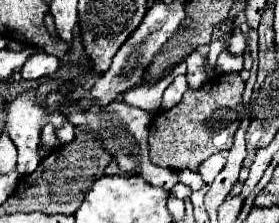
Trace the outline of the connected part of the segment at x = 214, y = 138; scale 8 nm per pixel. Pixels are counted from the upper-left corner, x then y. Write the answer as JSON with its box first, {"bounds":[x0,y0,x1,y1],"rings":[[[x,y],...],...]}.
{"bounds":[149,73,245,171],"rings":[[[223,73],[217,75],[217,79],[207,81],[197,91],[189,89],[179,105],[155,113],[149,131],[151,161],[157,167],[169,167],[177,171],[181,169],[197,171],[197,167],[207,157],[229,149],[233,145],[233,133],[237,131],[241,121],[241,111],[237,109],[241,105],[243,87],[245,83],[239,77],[239,73]]]}

